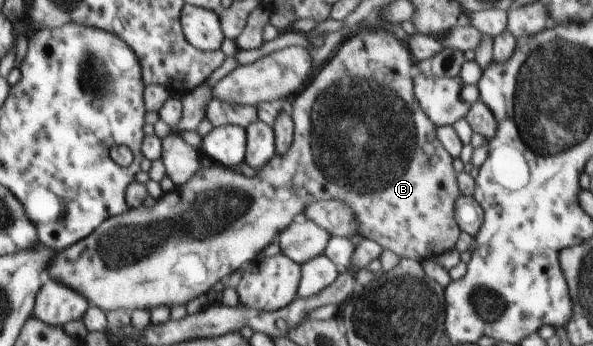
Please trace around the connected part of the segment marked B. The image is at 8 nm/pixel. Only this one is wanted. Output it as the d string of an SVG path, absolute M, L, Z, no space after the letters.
M366 27L357 30L338 45L336 53L330 55L330 61L320 71L316 70L312 74L316 75L312 79L312 83L305 85L302 88L304 89L302 93L297 93L290 99L289 108L294 127L294 137L292 137L292 145L286 151L286 155L275 154L260 171L257 171L254 177L245 177L237 169L228 168L218 163L207 168L201 166L182 187L176 187L176 190L163 193L162 198L156 201L153 207L130 208L121 215L110 217L95 232L90 233L90 236L86 237L85 240L78 241L73 247L60 252L56 251L56 255L50 261L50 267L48 268L49 278L56 279L56 281L64 283L66 287L82 293L91 305L100 307L104 312L126 309L128 313L132 313L134 310L140 309L151 311L160 307L160 305L166 305L166 307L170 308L176 305L187 305L188 302L196 299L196 297L203 294L206 295L216 283L224 282L232 273L253 261L256 255L274 242L276 236L280 235L284 229L287 229L298 215L303 214L306 207L319 200L335 200L346 203L357 214L358 235L361 238L376 241L383 250L390 250L400 258L408 258L420 262L446 253L446 251L454 250L461 233L454 219L454 203L461 195L456 179L458 173L452 167L453 158L450 156L450 153L442 147L442 143L436 137L437 126L420 109L420 105L418 105L418 101L414 97L414 65L415 62L409 53L408 47L393 32L376 27L372 29Z

